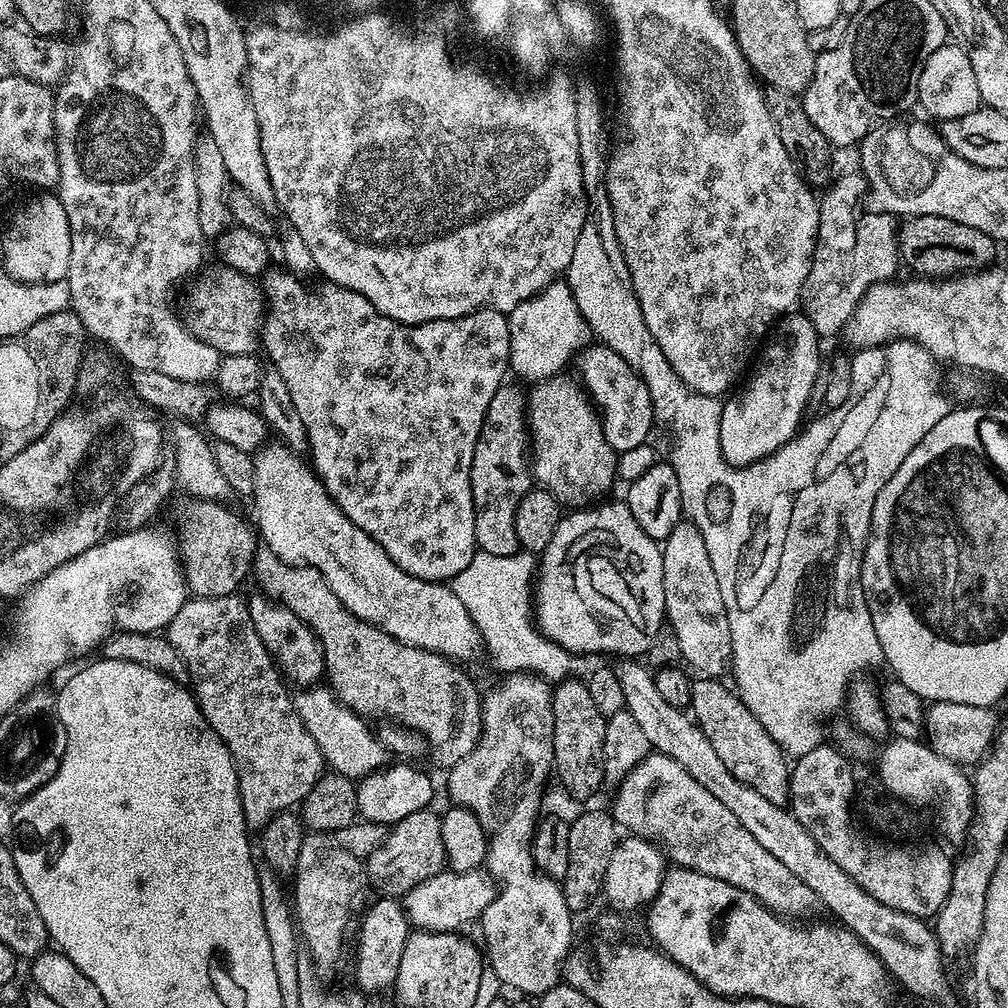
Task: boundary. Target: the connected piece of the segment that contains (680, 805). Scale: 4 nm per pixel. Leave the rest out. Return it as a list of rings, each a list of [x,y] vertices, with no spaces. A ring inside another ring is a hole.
[[[653,751],[630,770],[615,792],[616,802],[610,806],[610,811],[617,825],[621,829],[628,828],[624,830],[631,835],[642,836],[645,840],[663,846],[666,849],[667,859],[673,865],[701,872],[722,882],[730,882],[730,886],[738,886],[738,890],[746,890],[746,894],[762,902],[778,916],[804,918],[800,916],[818,908],[814,890],[810,890],[810,887],[806,886],[805,882],[802,882],[802,879],[798,878],[789,867],[784,866],[778,858],[774,858],[774,855],[770,854],[770,851],[766,850],[750,834],[750,831],[738,822],[737,818],[734,818],[734,814],[718,802],[718,798],[714,798],[705,786],[700,786],[674,758]]]

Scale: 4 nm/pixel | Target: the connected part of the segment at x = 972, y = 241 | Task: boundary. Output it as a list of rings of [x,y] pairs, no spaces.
[[[909,216],[899,225],[900,258],[905,265],[913,268],[920,278],[952,278],[957,274],[971,274],[987,269],[996,256],[997,241],[990,239],[982,230],[974,230],[974,226],[962,226],[962,222],[954,222],[941,216]]]

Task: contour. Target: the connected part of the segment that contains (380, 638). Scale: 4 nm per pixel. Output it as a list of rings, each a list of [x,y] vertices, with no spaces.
[[[257,547],[256,559],[252,561],[252,572],[254,580],[256,576],[257,586],[260,587],[257,589],[263,595],[294,610],[294,614],[298,614],[298,618],[302,618],[302,622],[306,622],[306,626],[314,630],[314,634],[322,642],[327,683],[344,707],[365,718],[389,716],[392,719],[389,721],[409,732],[415,732],[424,741],[430,756],[432,752],[433,762],[441,764],[441,769],[444,770],[462,762],[462,758],[466,758],[466,754],[474,750],[480,737],[482,692],[481,689],[476,689],[475,682],[460,669],[463,667],[457,661],[449,660],[447,656],[437,652],[398,642],[370,622],[350,614],[350,610],[346,610],[342,602],[338,602],[338,594],[334,594],[334,590],[326,586],[318,570],[282,562],[269,548]]]

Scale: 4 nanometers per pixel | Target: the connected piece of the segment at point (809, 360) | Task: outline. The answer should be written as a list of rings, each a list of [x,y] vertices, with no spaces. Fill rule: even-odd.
[[[802,314],[785,315],[775,325],[774,335],[763,345],[752,381],[733,404],[725,403],[722,410],[720,449],[733,468],[764,460],[796,439],[820,376],[820,344],[822,337],[814,330],[810,318]]]

